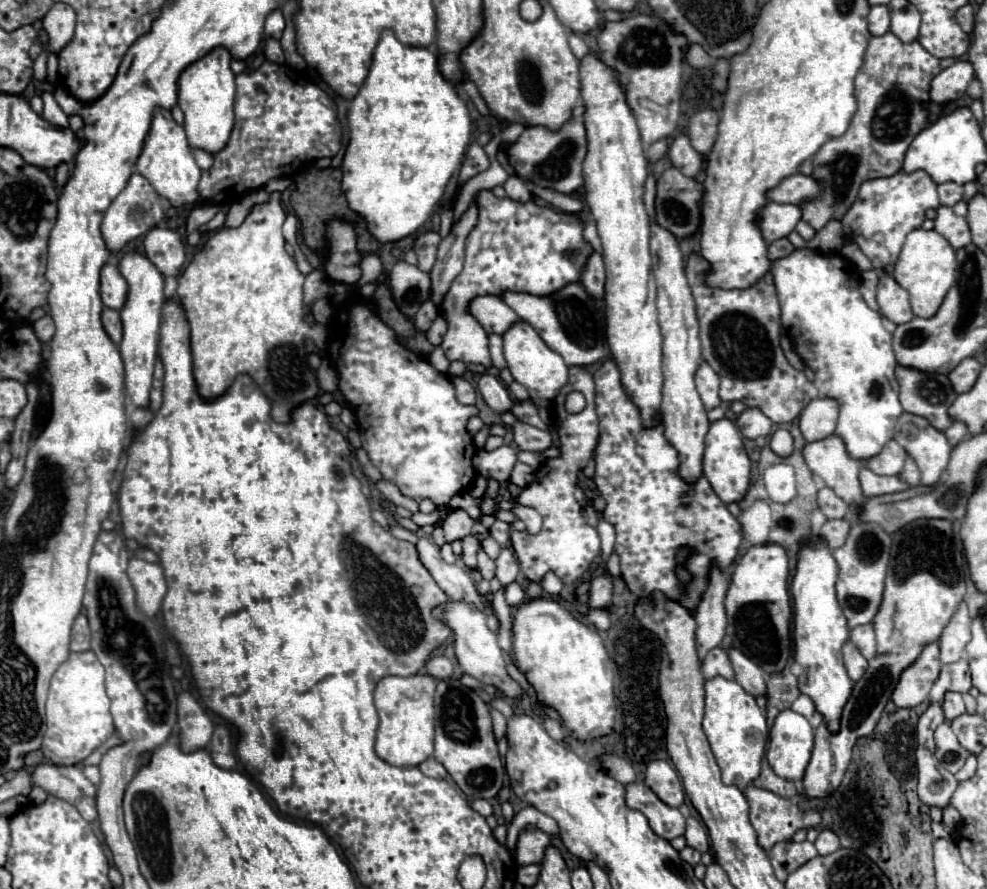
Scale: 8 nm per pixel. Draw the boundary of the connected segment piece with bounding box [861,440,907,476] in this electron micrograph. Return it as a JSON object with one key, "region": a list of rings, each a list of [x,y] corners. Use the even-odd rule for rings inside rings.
{"region":[[[889,440],[885,444],[885,448],[881,450],[881,454],[861,460],[861,464],[869,470],[873,470],[875,474],[891,474],[897,476],[905,464],[907,452],[903,450],[903,446],[899,446],[895,440]]]}

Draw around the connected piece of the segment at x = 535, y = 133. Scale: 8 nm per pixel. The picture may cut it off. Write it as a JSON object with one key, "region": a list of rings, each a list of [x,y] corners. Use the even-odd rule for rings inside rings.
{"region":[[[569,118],[559,130],[549,130],[545,126],[527,126],[519,140],[507,148],[509,152],[509,162],[515,168],[517,176],[521,180],[531,180],[541,188],[551,188],[561,194],[569,194],[573,190],[579,190],[583,186],[583,160],[587,154],[587,136],[585,136],[585,126],[581,120]]]}

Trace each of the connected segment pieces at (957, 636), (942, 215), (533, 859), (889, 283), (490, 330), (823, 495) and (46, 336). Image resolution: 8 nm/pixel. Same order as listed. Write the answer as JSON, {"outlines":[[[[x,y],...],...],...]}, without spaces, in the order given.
{"outlines":[[[[961,602],[957,612],[953,614],[953,618],[949,620],[949,624],[945,626],[941,638],[939,638],[939,646],[941,646],[941,664],[951,664],[957,662],[959,658],[963,658],[963,650],[971,638],[971,616],[967,612],[967,604]]],[[[949,206],[937,208],[935,230],[941,236],[945,236],[953,248],[965,248],[967,244],[971,244],[971,232],[969,232],[967,218],[957,216]]],[[[527,826],[519,834],[517,864],[539,864],[547,844],[549,844],[549,836],[545,832],[541,832],[537,826]]],[[[883,272],[879,274],[877,302],[879,302],[881,312],[895,324],[905,324],[915,316],[911,312],[909,292],[901,288],[891,274],[883,274]]],[[[477,296],[469,302],[469,314],[485,328],[487,334],[503,334],[519,316],[499,296]]],[[[821,488],[819,490],[817,504],[827,518],[843,518],[851,510],[851,506],[845,500],[837,498],[837,494],[831,488]]],[[[45,314],[41,320],[37,320],[33,324],[33,330],[37,334],[37,338],[43,342],[43,344],[49,344],[49,340],[53,338],[55,334],[55,324],[53,324],[53,318],[49,314]]]]}

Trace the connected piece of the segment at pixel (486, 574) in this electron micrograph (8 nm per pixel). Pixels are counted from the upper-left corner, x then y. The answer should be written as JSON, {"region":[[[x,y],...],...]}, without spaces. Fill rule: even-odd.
{"region":[[[479,548],[477,552],[477,560],[479,560],[479,572],[483,574],[483,578],[491,580],[495,576],[495,560],[491,560],[483,548]]]}

